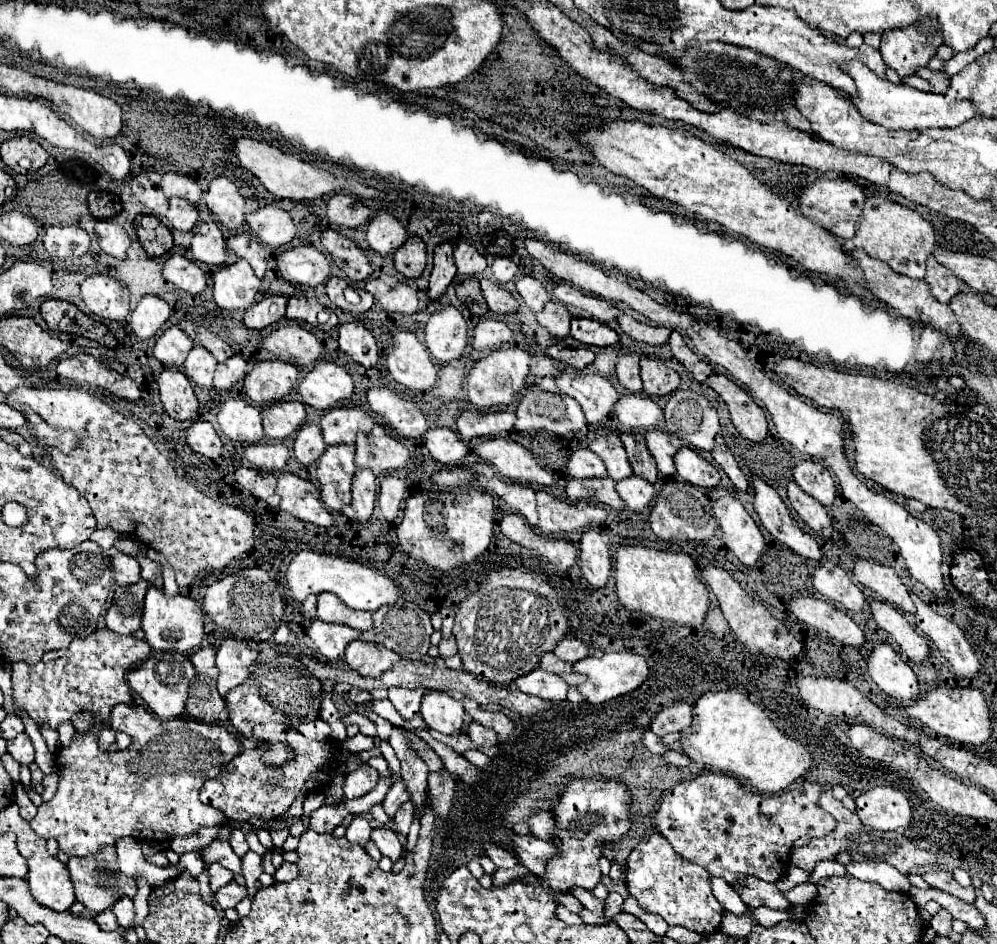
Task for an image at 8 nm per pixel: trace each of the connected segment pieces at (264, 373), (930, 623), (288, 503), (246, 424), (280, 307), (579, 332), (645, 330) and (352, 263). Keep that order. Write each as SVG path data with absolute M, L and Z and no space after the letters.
M265 360L255 364L245 376L243 390L255 404L265 406L285 398L293 390L297 378L299 372L295 366L283 360Z
M909 594L915 602L915 626L935 642L935 646L947 658L959 678L973 678L981 670L981 666L959 626L949 618L933 612L931 606L925 604L917 594Z
M281 472L277 478L277 494L281 496L279 508L293 514L303 522L317 526L331 526L333 516L319 498L319 490L311 480L295 476L291 472Z
M229 398L219 414L217 422L223 434L235 442L249 442L257 444L263 440L263 426L261 426L261 412L253 404L241 398Z
M277 294L267 296L261 302L247 308L245 326L251 330L263 330L285 316L285 306L287 306L285 296L277 296Z
M573 318L571 320L571 336L587 346L611 346L619 342L619 336L607 324L587 318Z
M621 314L617 318L621 330L639 340L639 342L645 342L645 344L653 344L653 346L659 346L659 344L665 344L669 340L669 334L671 330L669 328L661 328L661 326L651 326L651 324L645 324L645 322L637 322L633 316L629 314Z
M323 230L321 232L321 244L333 256L335 264L347 274L349 280L359 282L359 280L369 278L371 264L365 258L363 250L353 240L345 238L343 234L339 234L335 230Z

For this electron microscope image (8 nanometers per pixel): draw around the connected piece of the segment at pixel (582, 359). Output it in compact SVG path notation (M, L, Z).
M549 346L545 350L545 354L563 362L563 364L573 366L573 368L585 368L593 362L593 352L589 348L563 348L563 350L559 350L559 346Z

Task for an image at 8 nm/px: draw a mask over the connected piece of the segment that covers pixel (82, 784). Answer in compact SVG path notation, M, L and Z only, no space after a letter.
M117 704L111 710L107 724L113 730L129 734L133 738L131 746L115 754L101 752L97 746L101 722L97 720L87 732L75 730L71 744L61 746L59 752L55 752L55 772L59 776L59 784L55 796L49 802L43 802L37 810L37 816L33 818L31 828L35 830L35 834L43 838L57 838L59 848L69 856L89 856L105 844L115 846L117 840L123 836L131 836L141 842L165 842L175 836L189 836L195 834L199 828L221 826L225 822L221 810L215 810L213 806L207 806L199 800L199 790L205 780L215 778L215 774L221 772L221 764L225 768L239 752L241 740L235 734L231 734L225 726L219 724L203 724L185 718L157 720L141 704Z

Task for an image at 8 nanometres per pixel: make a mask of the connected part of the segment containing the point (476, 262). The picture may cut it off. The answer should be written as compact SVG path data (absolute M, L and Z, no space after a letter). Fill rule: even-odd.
M467 242L457 244L453 258L455 258L457 274L461 274L461 276L465 276L465 278L477 276L477 274L481 274L481 272L487 268L485 258L483 258L471 244L467 244Z

